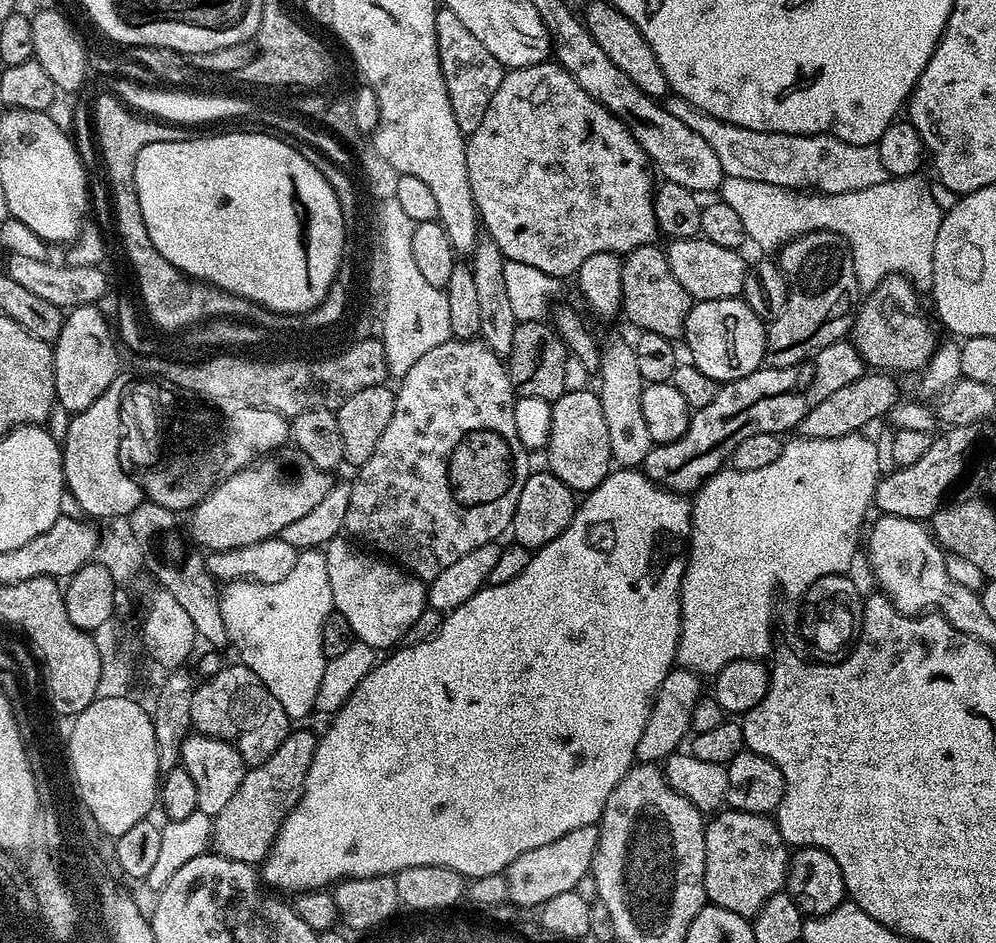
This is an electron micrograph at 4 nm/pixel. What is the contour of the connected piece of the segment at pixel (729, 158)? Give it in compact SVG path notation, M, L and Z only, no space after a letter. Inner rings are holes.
M675 94L669 95L663 101L663 106L666 110L670 110L670 114L674 114L674 118L686 122L686 126L690 126L690 130L694 130L694 134L702 134L702 138L706 138L706 142L710 142L710 150L714 150L714 154L718 154L718 162L722 162L722 170L725 176L750 178L750 182L770 182L770 186L823 192L826 196L846 194L850 190L866 190L866 186L874 186L889 179L888 171L882 166L882 158L878 154L876 144L851 144L827 134L822 136L795 136L781 132L746 130L742 126L727 124L702 110L698 110L690 102L686 102Z

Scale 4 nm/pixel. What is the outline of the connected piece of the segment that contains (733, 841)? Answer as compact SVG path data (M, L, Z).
M735 810L717 811L704 825L704 841L704 894L707 903L752 918L774 893L785 887L790 845L782 838L771 815Z

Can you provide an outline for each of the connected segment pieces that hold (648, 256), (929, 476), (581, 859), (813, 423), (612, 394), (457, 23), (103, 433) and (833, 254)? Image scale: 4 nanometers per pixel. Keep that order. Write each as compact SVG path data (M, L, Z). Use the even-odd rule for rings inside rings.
M655 243L638 246L623 257L622 266L622 312L640 332L662 334L662 338L673 342L684 335L684 323L694 303L691 296L670 274L670 262L665 249L656 248Z
M971 424L957 428L948 426L943 431L933 439L930 450L926 450L926 454L922 454L918 462L897 467L892 470L896 472L890 473L889 476L888 473L881 475L874 497L874 508L877 513L921 522L931 521L932 515L941 508L948 487L963 474L964 459L976 440L978 428L977 425Z
M596 824L578 826L578 830L570 830L570 834L562 838L554 842L546 842L546 846L538 846L538 850L530 850L522 854L506 870L508 900L535 909L550 902L550 898L558 894L577 891L581 887L580 883L589 879L599 833Z
M872 370L858 377L850 386L842 386L842 390L834 390L827 398L822 398L806 418L798 425L798 432L804 438L842 438L864 430L871 420L887 417L889 410L897 403L896 384L889 373L884 370Z
M612 336L608 341L603 341L598 379L602 418L606 418L606 431L610 433L613 461L622 468L643 465L646 454L650 454L653 446L650 429L646 427L646 418L642 418L642 394L646 385L638 371L634 350L627 339L624 341L620 336Z
M437 7L434 18L434 34L438 42L438 58L442 66L442 78L446 82L446 94L450 98L450 110L454 110L454 122L458 122L461 134L471 134L482 126L486 110L490 107L490 98L494 90L502 86L505 67L466 30L466 25L454 14L454 10Z
M123 375L114 378L110 386L86 410L75 413L62 436L64 454L64 487L67 495L76 499L83 515L92 516L130 516L131 512L145 499L144 490L139 479L131 480L129 473L120 461L120 442L124 418Z
M811 232L788 241L779 249L780 271L788 282L786 306L766 328L764 364L785 368L837 344L852 331L854 309L858 304L858 285L852 250L848 241L833 232Z

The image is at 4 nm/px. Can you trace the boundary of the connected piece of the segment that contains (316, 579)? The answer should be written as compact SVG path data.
M304 550L294 562L294 568L277 584L260 584L252 580L233 580L220 592L222 618L225 619L229 641L240 651L239 663L254 670L258 678L282 702L289 721L304 720L313 715L318 686L322 686L322 674L326 657L322 650L322 626L333 612L330 574L326 574L326 558L323 551Z

